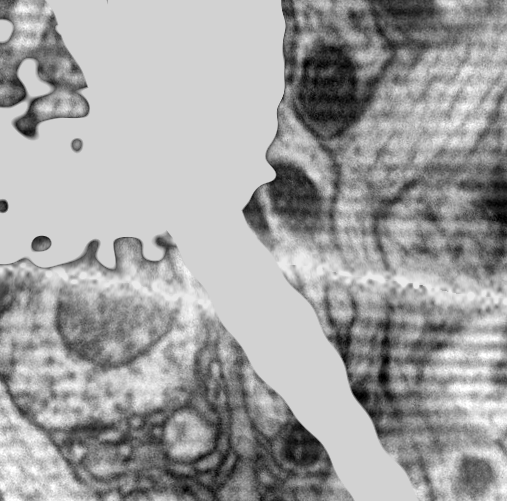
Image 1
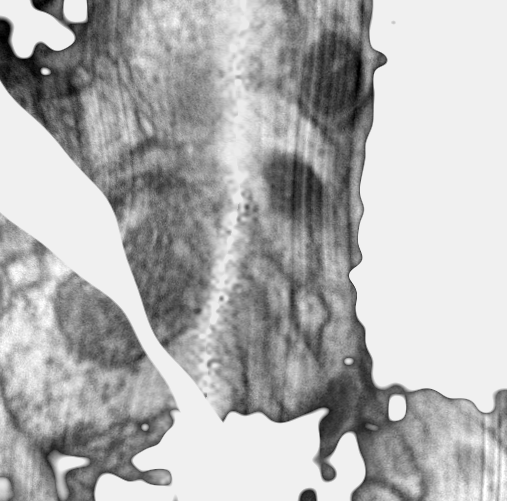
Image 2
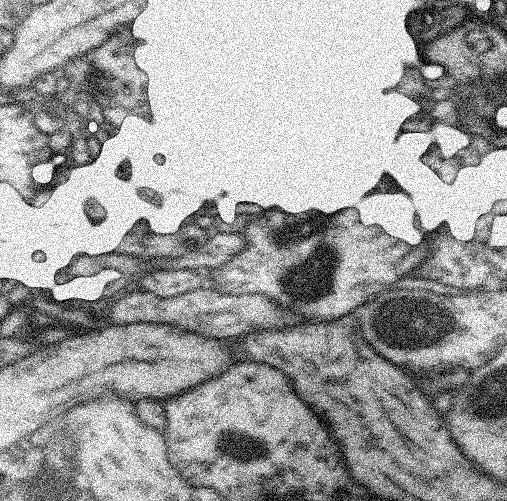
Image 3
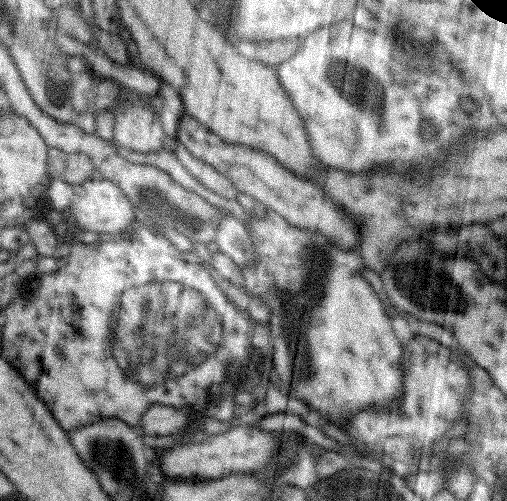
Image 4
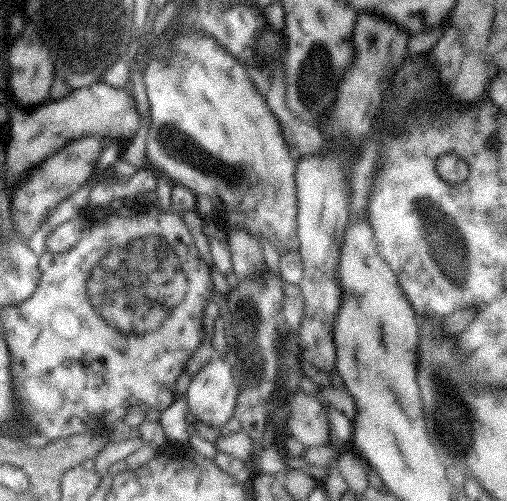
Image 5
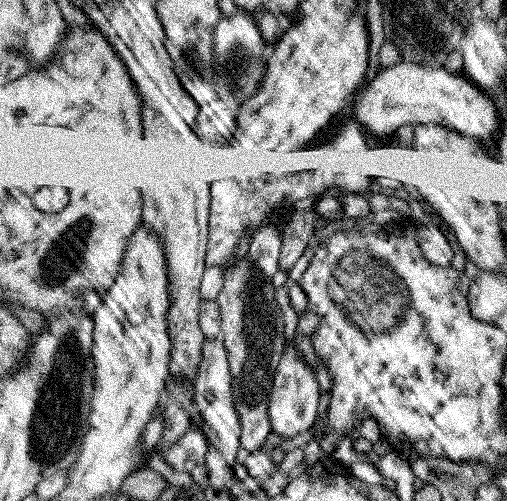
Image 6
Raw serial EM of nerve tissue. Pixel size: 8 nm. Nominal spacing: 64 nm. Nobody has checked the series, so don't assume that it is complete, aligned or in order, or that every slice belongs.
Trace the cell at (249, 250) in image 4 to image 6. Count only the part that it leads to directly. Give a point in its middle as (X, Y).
(266, 246)

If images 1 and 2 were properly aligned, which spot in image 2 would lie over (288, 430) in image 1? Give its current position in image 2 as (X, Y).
(310, 399)

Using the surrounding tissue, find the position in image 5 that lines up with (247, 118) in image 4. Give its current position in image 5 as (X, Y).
(363, 325)

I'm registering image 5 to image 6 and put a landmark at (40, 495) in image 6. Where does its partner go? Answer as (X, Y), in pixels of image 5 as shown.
(466, 492)

